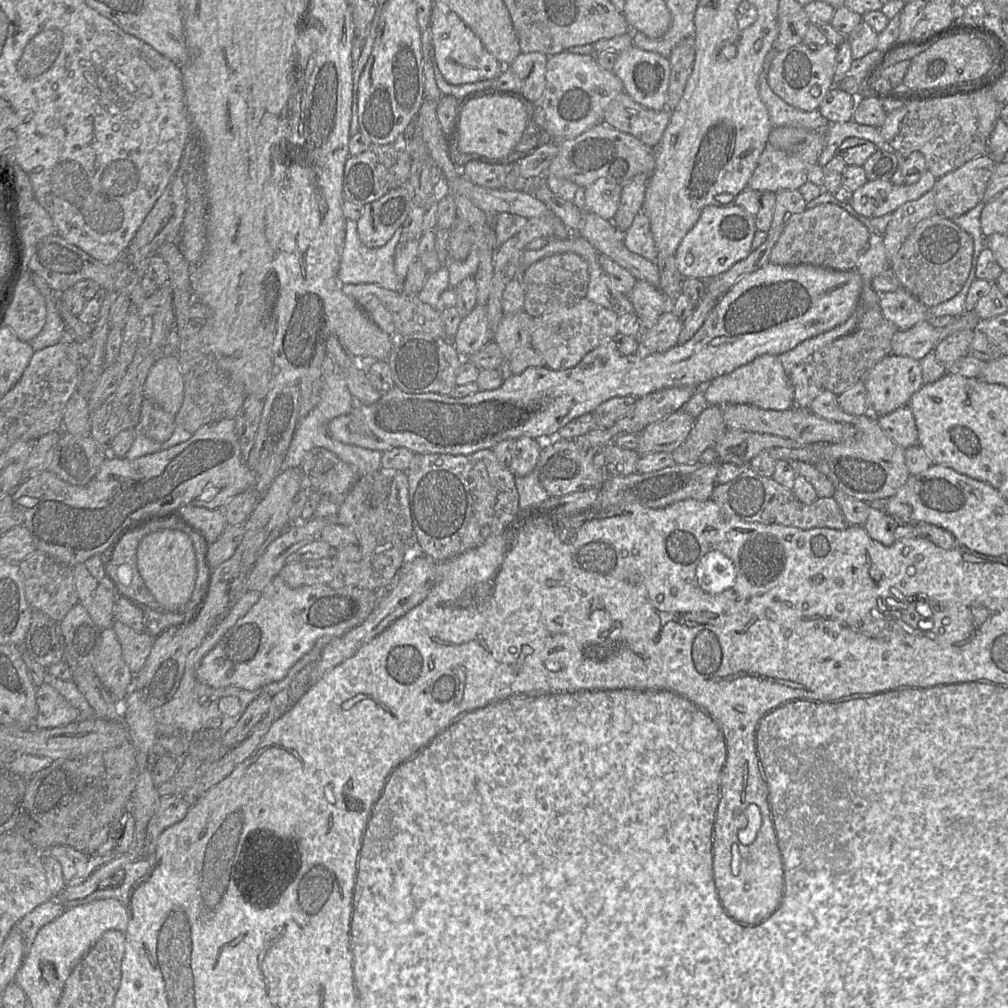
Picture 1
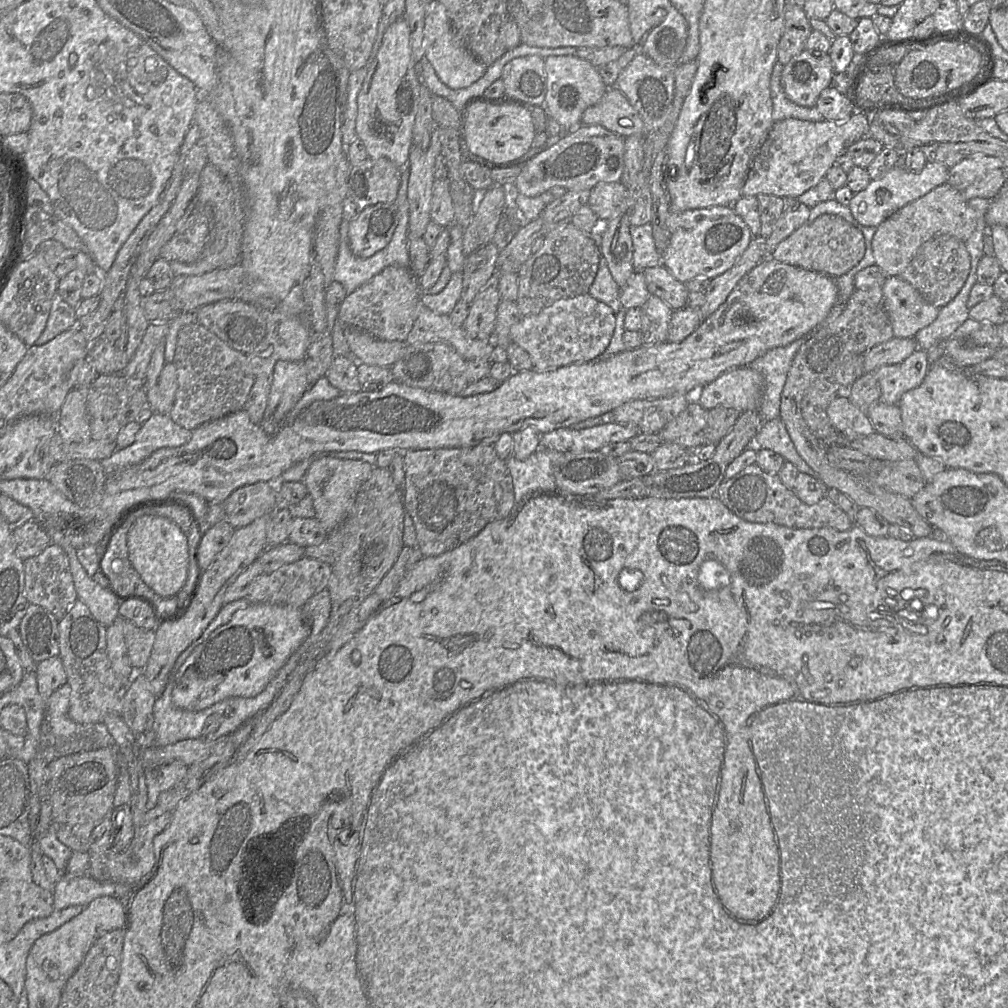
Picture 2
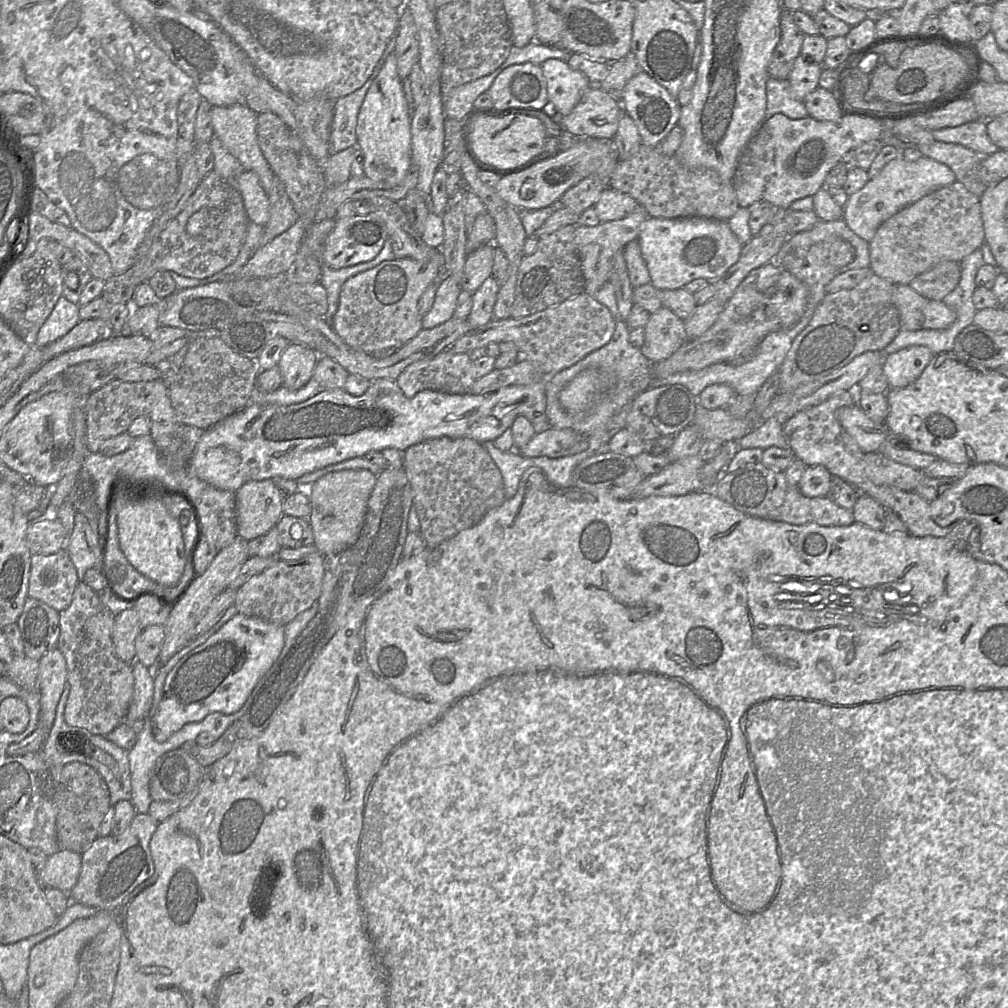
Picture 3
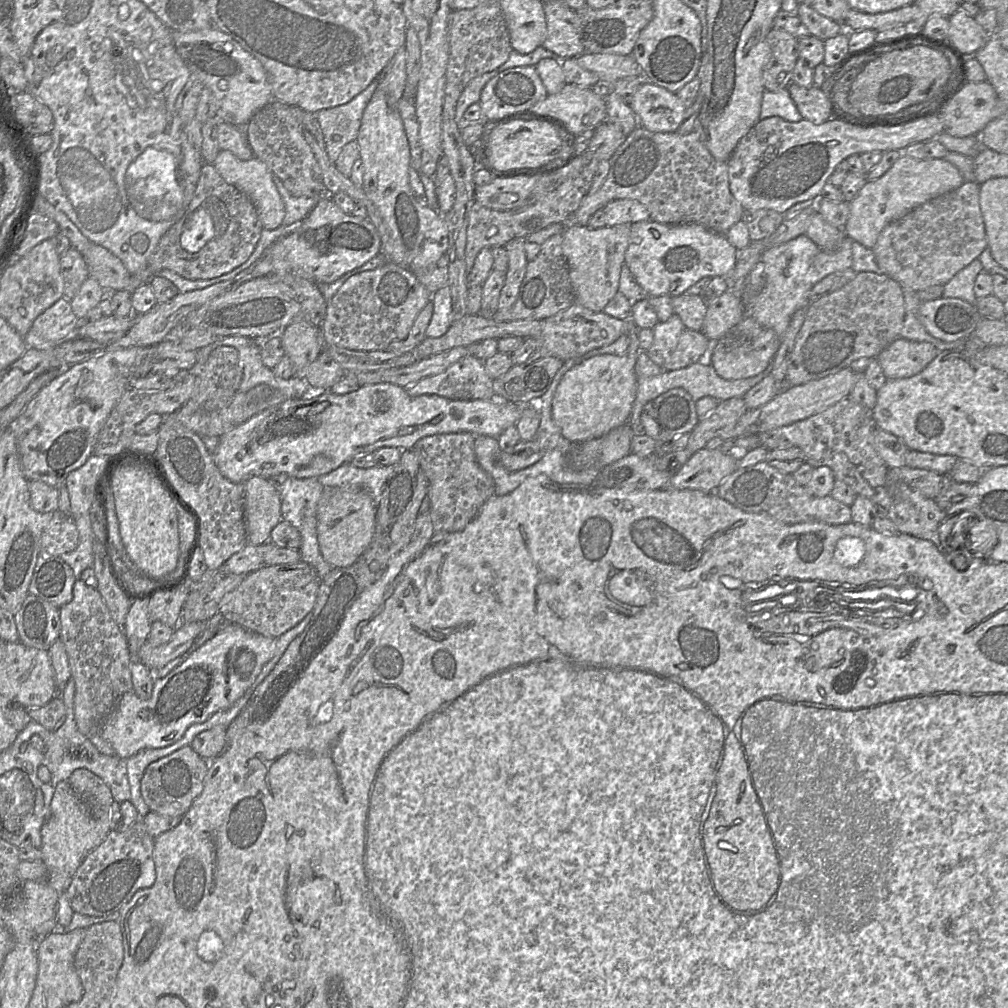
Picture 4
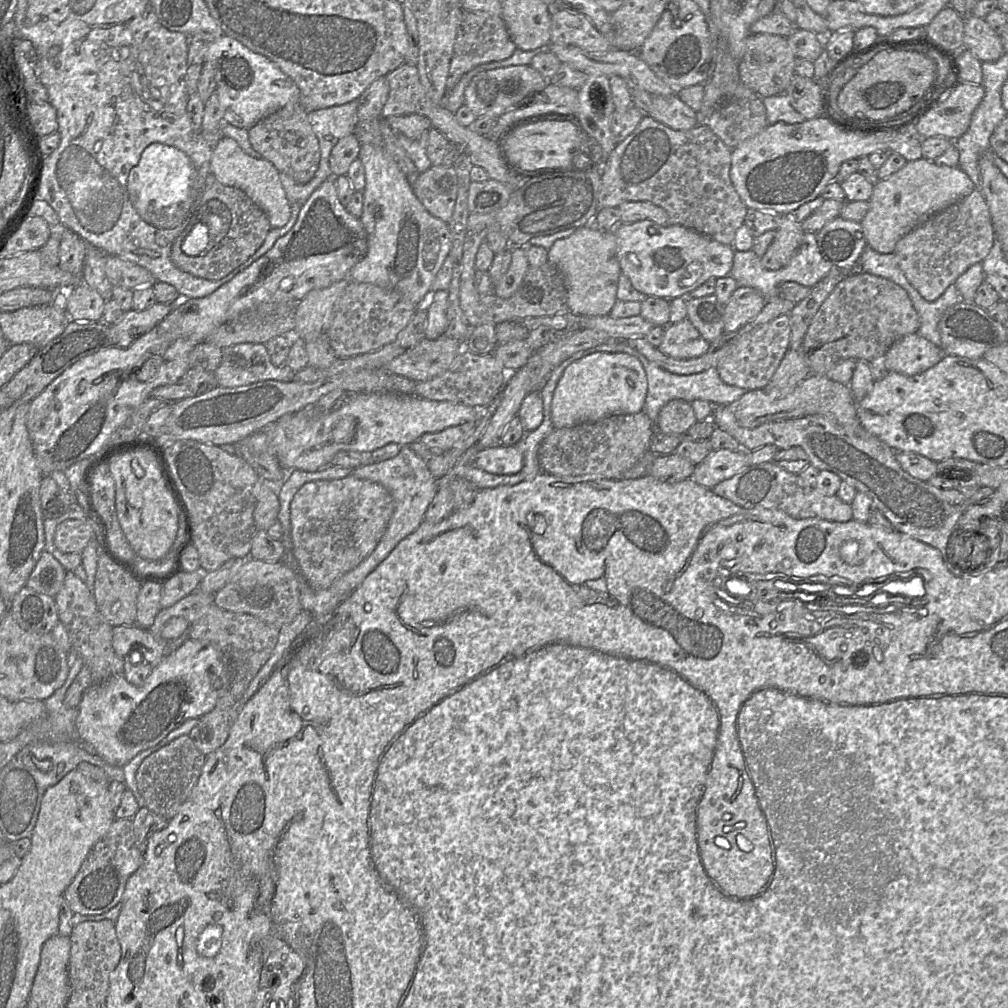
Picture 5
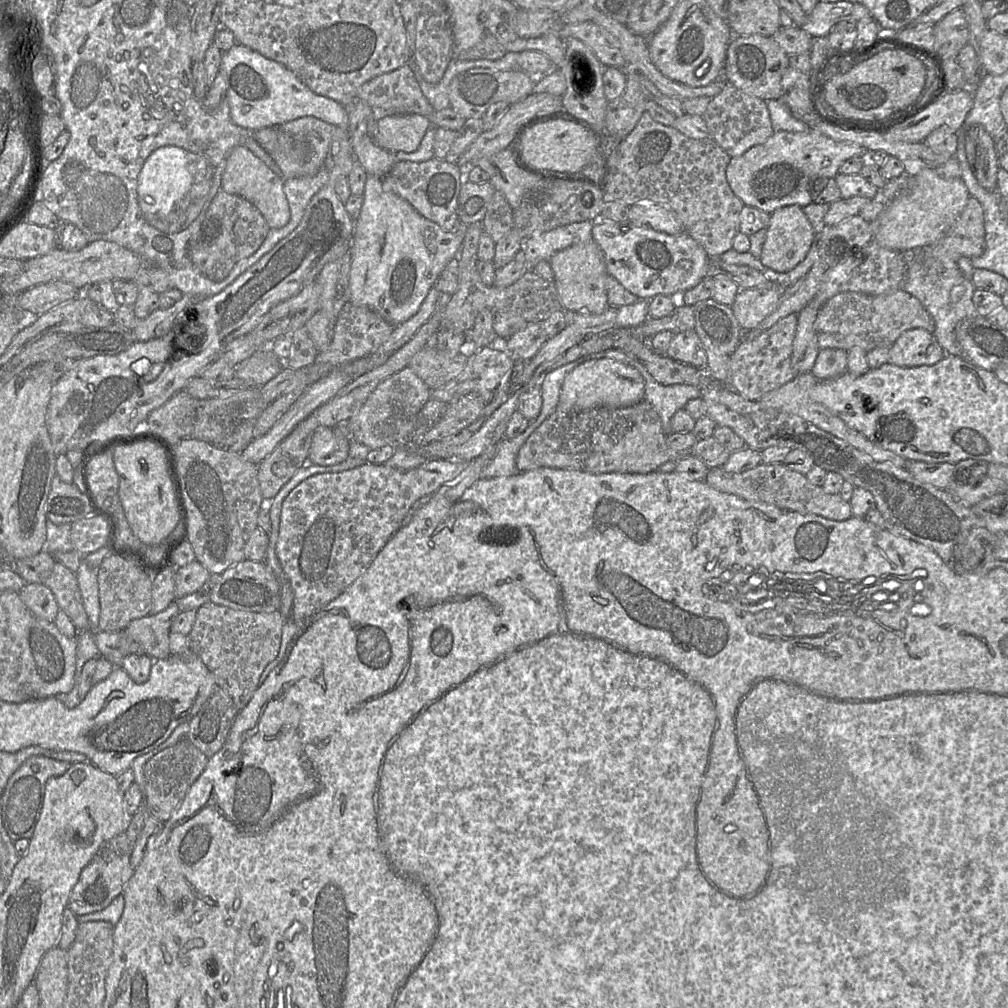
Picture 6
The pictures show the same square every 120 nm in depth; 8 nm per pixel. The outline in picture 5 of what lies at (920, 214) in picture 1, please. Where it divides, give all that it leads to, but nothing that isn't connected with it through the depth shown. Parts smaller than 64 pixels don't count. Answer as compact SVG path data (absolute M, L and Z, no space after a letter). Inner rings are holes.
M974 189L902 237L893 254L909 283L925 300L934 301L970 266L985 259L993 239L988 206L980 191Z

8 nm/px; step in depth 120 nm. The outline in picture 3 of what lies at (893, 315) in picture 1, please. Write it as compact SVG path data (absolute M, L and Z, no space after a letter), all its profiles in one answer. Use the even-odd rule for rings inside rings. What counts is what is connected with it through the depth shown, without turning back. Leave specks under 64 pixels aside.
M895 285L893 303L899 311L903 330L941 330L950 327L956 320L956 313L943 301L925 298L910 285Z

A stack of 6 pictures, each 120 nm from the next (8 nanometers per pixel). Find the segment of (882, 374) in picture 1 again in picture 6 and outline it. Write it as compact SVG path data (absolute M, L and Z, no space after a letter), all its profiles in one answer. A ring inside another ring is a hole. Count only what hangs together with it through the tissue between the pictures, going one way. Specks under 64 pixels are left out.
M923 328L904 331L889 348L888 362L900 367L933 365L945 351L934 334Z

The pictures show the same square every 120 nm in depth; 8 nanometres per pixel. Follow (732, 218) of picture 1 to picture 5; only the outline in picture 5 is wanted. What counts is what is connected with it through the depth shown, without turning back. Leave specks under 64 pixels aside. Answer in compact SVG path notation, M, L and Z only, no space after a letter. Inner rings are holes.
M648 220L631 224L620 223L607 232L612 232L617 242L617 259L620 270L635 290L647 296L672 300L686 297L709 278L722 278L730 274L733 266L734 248L721 244L707 236L678 225L660 226Z

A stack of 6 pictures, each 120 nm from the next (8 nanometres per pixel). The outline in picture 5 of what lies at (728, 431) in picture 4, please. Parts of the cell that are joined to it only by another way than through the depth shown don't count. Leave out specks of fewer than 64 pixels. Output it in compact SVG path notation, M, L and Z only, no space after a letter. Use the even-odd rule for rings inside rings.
M809 374L789 393L782 397L770 397L763 389L747 391L740 399L728 405L739 424L755 428L766 422L801 418L822 414L833 417L841 425L859 424L856 401L848 385L830 380L825 375Z

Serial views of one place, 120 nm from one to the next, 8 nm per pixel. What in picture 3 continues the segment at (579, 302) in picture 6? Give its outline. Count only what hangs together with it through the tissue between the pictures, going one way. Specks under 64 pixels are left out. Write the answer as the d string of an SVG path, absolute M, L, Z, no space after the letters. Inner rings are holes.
M638 204L638 207L632 213L620 220L601 222L597 226L576 225L574 242L585 279L584 293L594 296L609 281L614 255L620 250L624 251L624 247L630 241L638 238L641 225L648 217L645 209Z

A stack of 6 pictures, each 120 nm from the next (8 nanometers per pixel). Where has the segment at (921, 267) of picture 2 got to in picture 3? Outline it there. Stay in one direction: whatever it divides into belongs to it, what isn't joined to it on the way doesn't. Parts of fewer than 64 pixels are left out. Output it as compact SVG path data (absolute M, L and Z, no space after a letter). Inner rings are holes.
M942 261L915 277L909 285L925 298L943 301L958 285L960 277L960 262Z

